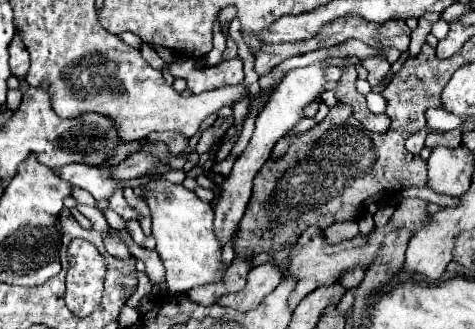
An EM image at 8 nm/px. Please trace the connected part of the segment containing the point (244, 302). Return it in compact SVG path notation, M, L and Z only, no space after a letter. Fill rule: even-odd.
M264 263L260 267L250 269L250 273L246 277L246 287L242 291L220 297L218 305L232 307L236 311L252 311L262 303L262 299L268 293L272 293L278 287L280 281L282 281L282 275L278 271L274 271L274 267L270 263Z

